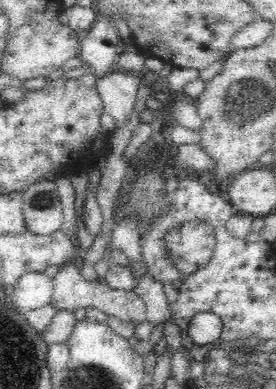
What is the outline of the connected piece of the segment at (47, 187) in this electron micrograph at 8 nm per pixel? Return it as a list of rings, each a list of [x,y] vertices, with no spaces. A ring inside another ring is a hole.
[[[40,181],[23,190],[23,217],[27,231],[47,236],[62,229],[64,206],[56,190],[55,181]]]

